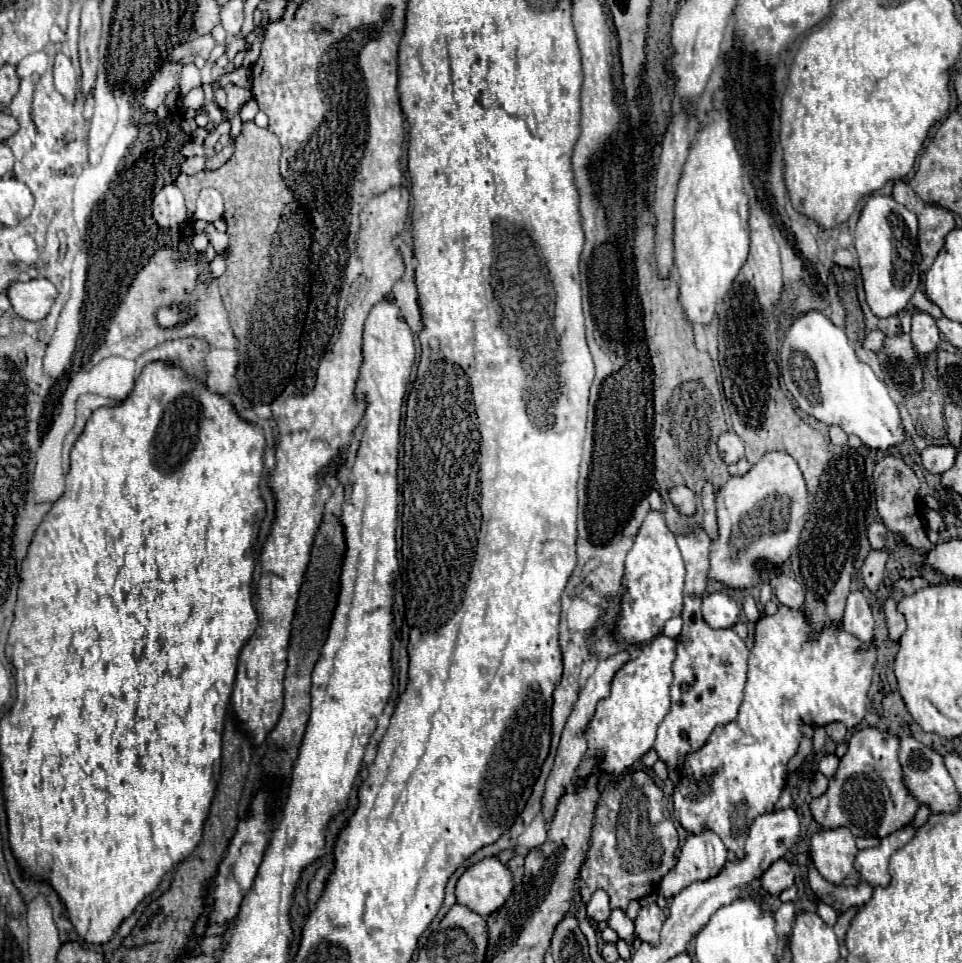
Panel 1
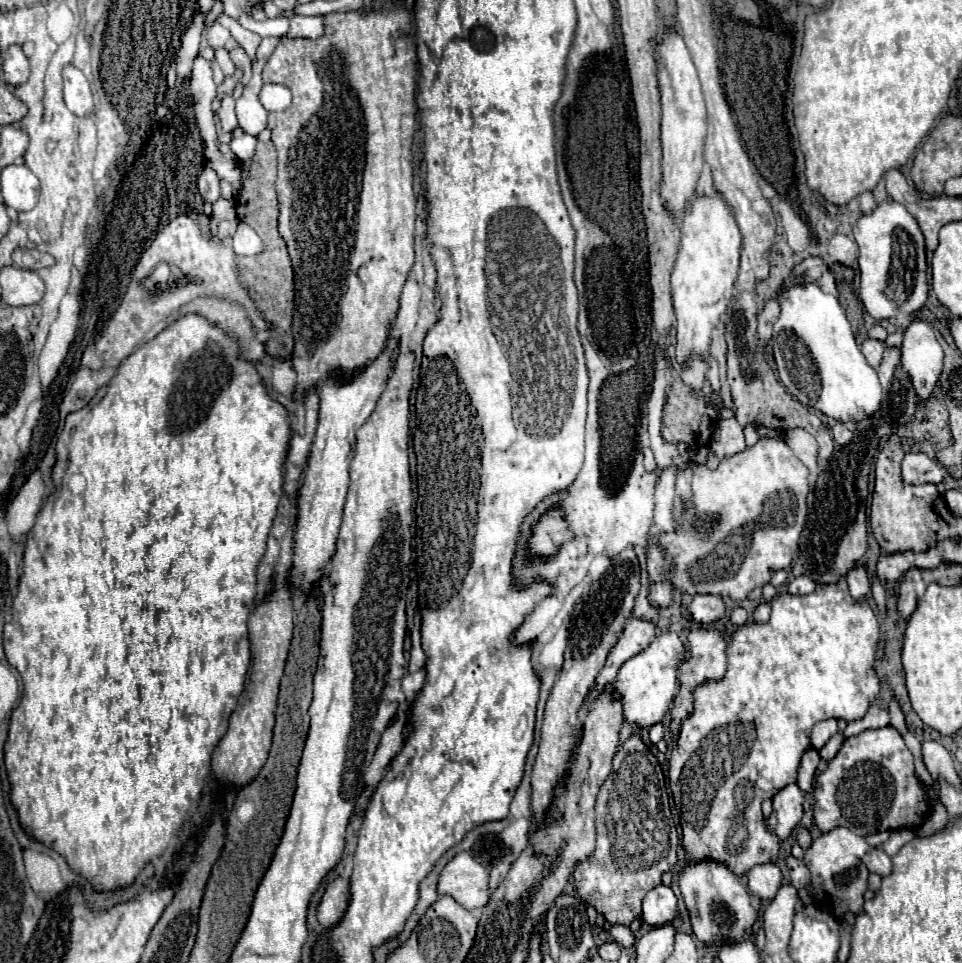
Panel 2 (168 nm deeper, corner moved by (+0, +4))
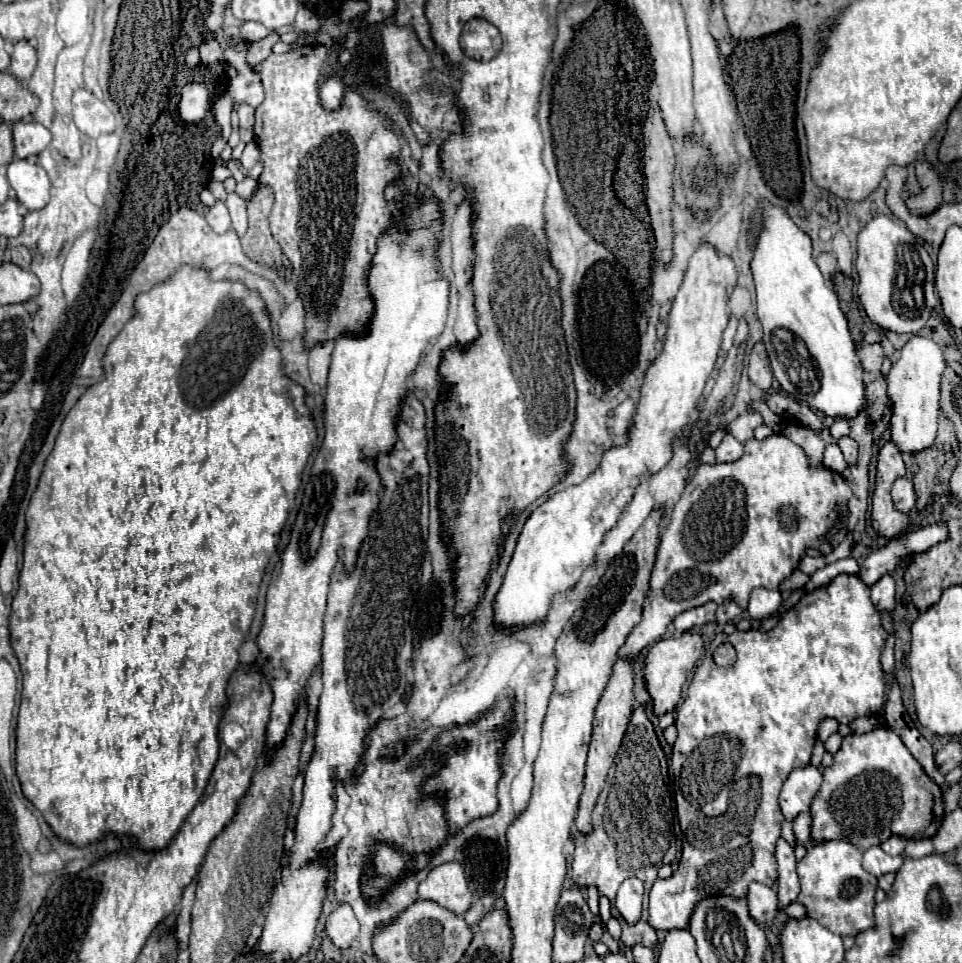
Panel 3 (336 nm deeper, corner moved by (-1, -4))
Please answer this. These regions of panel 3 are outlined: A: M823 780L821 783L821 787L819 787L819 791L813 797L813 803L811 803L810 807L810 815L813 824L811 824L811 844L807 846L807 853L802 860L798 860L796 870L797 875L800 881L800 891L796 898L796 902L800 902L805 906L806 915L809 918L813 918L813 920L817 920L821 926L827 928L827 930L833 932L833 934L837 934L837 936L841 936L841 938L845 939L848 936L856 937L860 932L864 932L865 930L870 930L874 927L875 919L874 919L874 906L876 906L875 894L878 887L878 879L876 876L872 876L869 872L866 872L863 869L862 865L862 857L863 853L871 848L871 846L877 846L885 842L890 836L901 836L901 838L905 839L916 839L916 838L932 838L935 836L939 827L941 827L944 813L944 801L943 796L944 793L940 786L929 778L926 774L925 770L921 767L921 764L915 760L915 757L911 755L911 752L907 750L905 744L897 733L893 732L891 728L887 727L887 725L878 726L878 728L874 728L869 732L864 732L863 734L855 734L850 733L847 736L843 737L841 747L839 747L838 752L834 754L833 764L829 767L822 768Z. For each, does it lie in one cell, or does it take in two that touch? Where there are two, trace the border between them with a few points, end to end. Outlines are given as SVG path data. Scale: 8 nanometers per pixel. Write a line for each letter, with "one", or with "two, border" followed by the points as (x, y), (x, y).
A: two, border (813, 842), (828, 839), (845, 839), (862, 853)

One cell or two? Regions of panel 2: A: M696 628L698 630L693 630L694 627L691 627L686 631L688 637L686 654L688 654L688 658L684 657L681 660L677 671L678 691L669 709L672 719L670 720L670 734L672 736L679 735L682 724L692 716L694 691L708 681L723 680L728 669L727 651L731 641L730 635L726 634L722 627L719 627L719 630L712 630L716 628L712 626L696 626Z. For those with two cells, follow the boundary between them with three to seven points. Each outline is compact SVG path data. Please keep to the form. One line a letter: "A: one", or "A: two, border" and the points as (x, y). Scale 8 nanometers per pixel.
A: one

